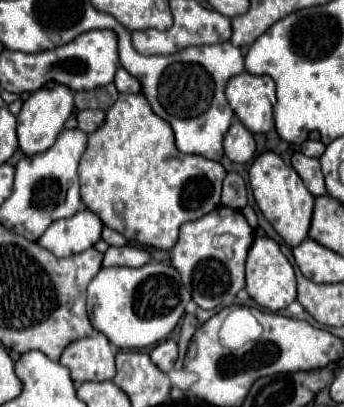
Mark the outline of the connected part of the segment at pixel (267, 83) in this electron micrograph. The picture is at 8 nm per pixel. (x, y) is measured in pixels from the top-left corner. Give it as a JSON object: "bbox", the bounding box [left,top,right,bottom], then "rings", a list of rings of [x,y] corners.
{"bbox":[226,71,276,133],"rings":[[[248,71],[234,75],[226,85],[226,97],[248,131],[268,133],[274,129],[272,107],[276,103],[276,83],[272,77],[258,77]]]}

